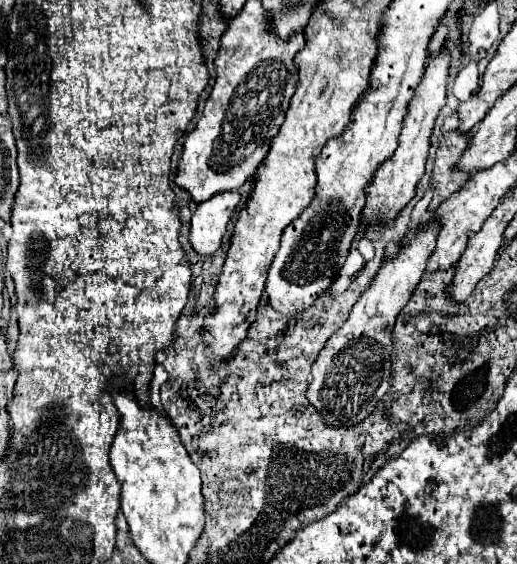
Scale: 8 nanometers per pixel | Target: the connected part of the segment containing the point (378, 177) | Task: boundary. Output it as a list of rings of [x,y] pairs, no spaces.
[[[444,46],[428,58],[424,78],[418,86],[416,96],[412,98],[412,102],[408,106],[408,114],[406,114],[406,120],[402,124],[398,148],[388,160],[384,160],[380,164],[378,172],[374,174],[374,180],[370,182],[370,188],[366,188],[366,194],[368,194],[366,208],[364,208],[366,224],[370,224],[374,220],[382,220],[382,222],[390,224],[398,216],[398,212],[414,198],[416,184],[424,174],[424,164],[426,164],[426,156],[428,156],[428,148],[430,148],[430,136],[432,136],[436,116],[440,114],[442,106],[446,104],[446,86],[448,86],[450,62],[452,62],[452,54]]]

